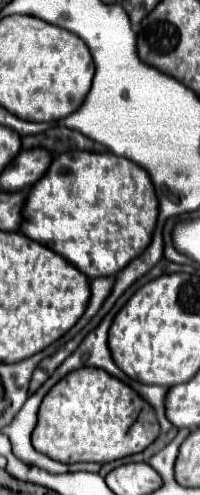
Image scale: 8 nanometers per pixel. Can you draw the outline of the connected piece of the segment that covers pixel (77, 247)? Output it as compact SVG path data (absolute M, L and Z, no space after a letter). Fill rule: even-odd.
M71 151L53 157L49 171L29 189L21 211L21 233L59 253L89 279L115 275L151 241L157 221L157 197L145 169L113 153Z

